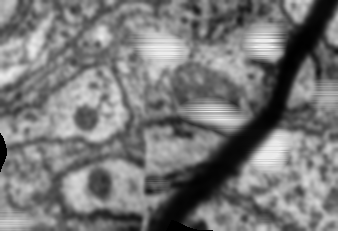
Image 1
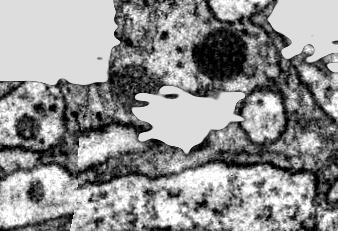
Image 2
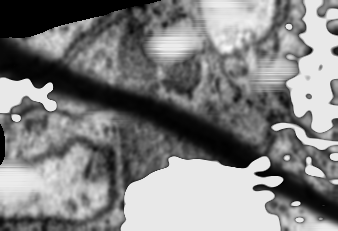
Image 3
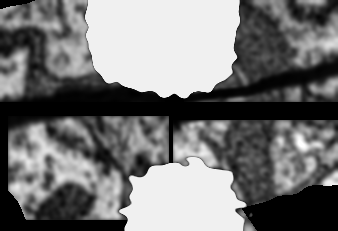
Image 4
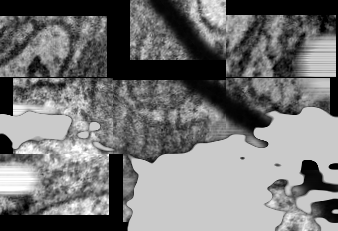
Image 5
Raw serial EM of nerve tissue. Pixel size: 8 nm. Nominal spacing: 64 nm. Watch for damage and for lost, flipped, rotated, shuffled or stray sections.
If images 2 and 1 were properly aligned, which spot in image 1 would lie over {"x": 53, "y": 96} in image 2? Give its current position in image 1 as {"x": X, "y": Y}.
{"x": 109, "y": 85}

